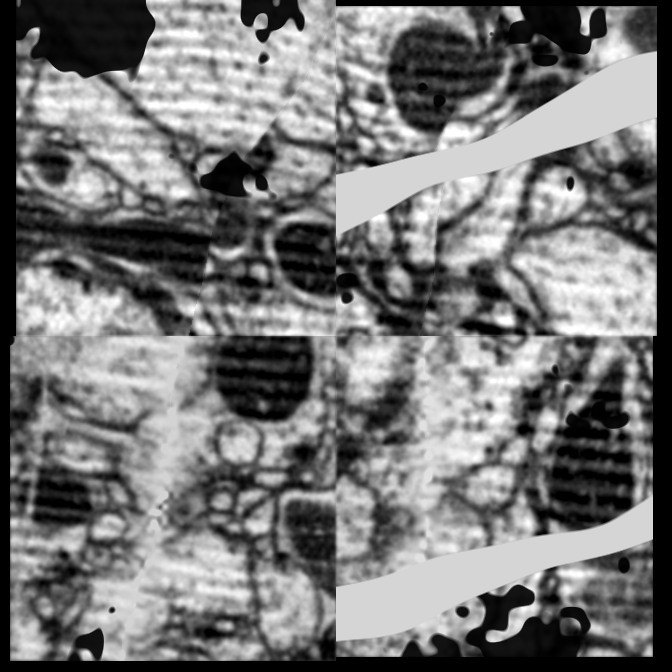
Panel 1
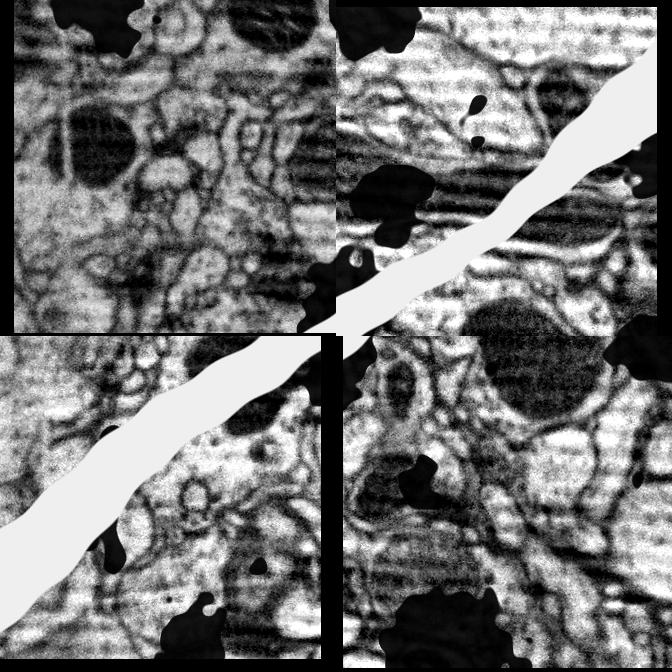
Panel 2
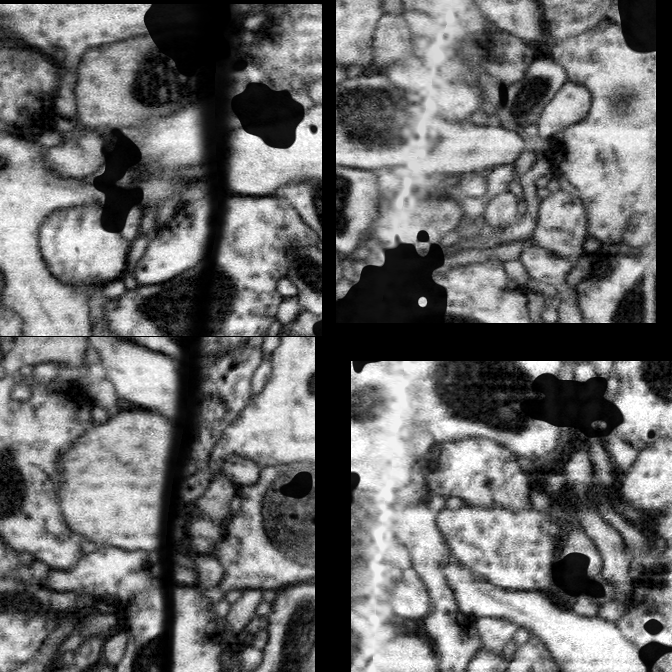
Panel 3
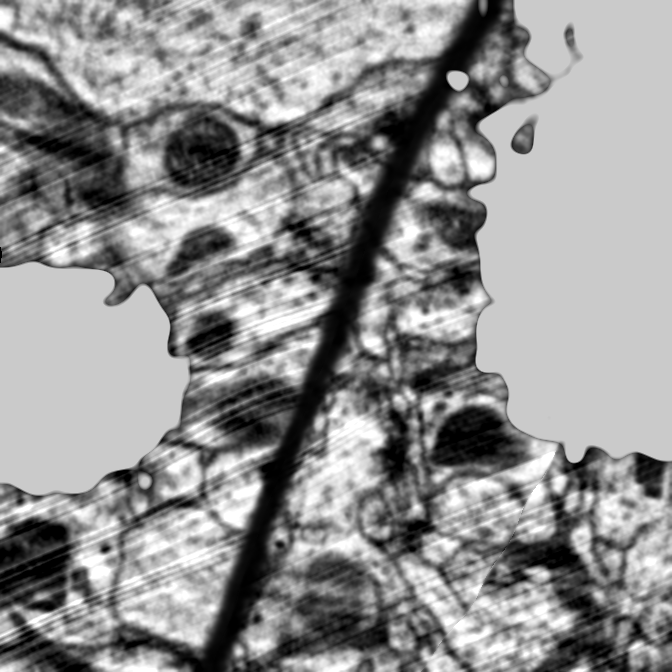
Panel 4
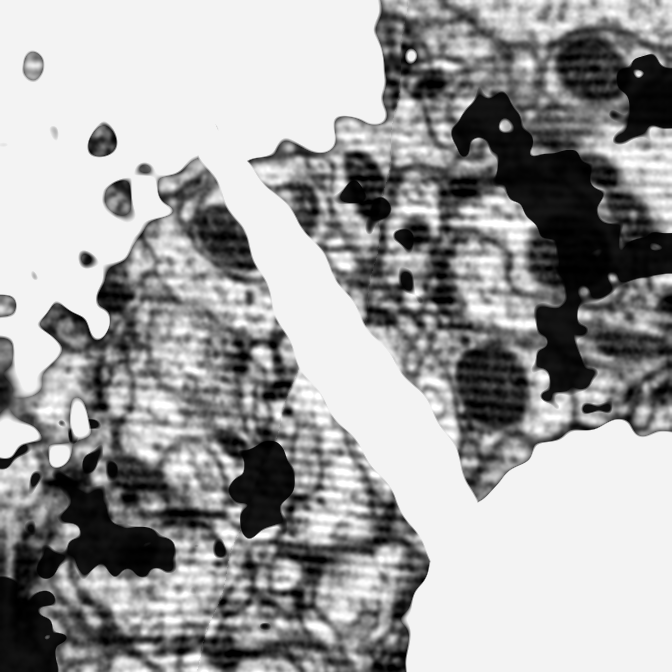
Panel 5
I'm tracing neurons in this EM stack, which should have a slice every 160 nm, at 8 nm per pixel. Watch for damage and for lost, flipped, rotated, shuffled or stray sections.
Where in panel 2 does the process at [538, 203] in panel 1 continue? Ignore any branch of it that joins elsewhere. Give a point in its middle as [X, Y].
[663, 455]

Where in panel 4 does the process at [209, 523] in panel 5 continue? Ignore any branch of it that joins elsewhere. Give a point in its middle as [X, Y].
[434, 548]

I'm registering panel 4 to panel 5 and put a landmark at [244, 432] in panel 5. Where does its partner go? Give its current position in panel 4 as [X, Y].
[422, 436]

